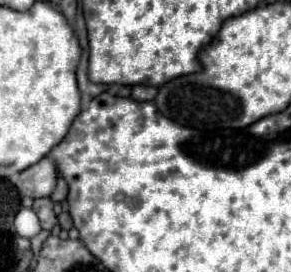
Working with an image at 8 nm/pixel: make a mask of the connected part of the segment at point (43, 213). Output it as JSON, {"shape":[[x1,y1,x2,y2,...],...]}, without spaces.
{"shape":[[37,198,33,202,33,212,37,214,41,228,53,228,53,224,57,224,57,216,53,214,51,198]]}

